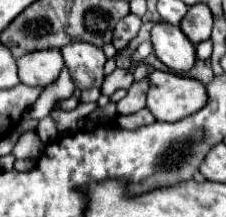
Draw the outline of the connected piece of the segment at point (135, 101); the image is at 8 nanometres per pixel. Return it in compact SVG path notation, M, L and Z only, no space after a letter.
M147 79L137 81L129 87L129 93L117 103L117 115L133 115L145 107L145 91L149 89Z

